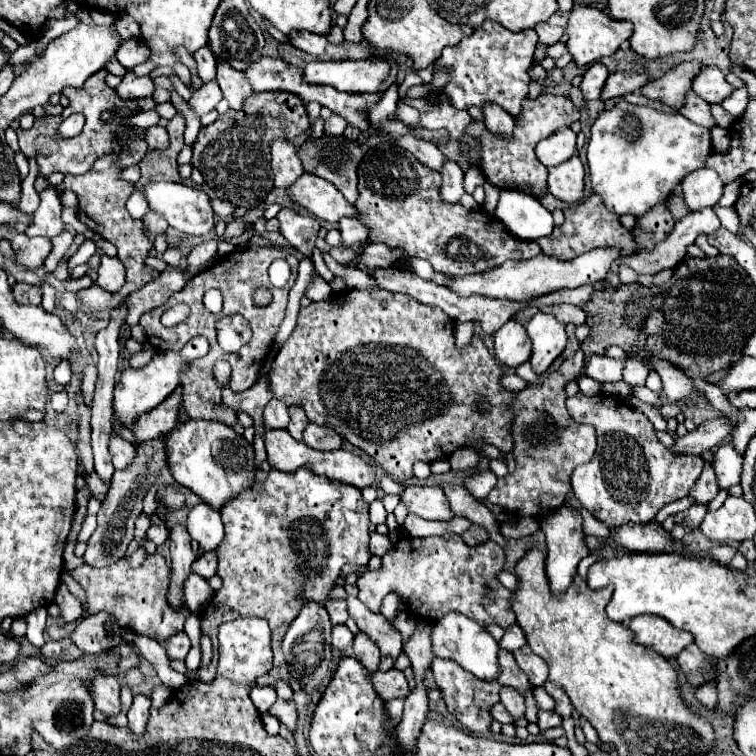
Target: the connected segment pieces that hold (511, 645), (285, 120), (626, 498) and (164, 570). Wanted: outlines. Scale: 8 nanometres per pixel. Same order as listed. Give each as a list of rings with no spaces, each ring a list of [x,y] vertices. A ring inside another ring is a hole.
[[[517,622],[505,630],[503,638],[498,642],[499,646],[510,652],[524,646],[526,642],[525,634]]]
[[[259,92],[259,94],[253,94],[253,98],[249,98],[239,112],[227,110],[211,126],[203,126],[199,130],[199,136],[193,144],[191,164],[193,164],[193,168],[197,168],[203,174],[207,186],[215,192],[215,196],[219,200],[231,202],[233,206],[245,206],[247,210],[251,210],[251,208],[259,206],[261,202],[265,202],[269,192],[273,190],[273,172],[269,166],[271,140],[295,138],[305,128],[309,128],[309,116],[305,112],[305,104],[301,102],[301,98],[297,98],[295,94],[289,94],[289,92]]]
[[[579,392],[577,396],[567,398],[567,408],[569,408],[571,416],[575,418],[575,422],[591,424],[597,432],[597,450],[595,450],[593,460],[583,466],[577,466],[571,476],[571,486],[573,486],[575,498],[597,520],[605,522],[607,526],[619,526],[619,524],[627,524],[627,522],[651,522],[663,506],[687,496],[689,490],[695,486],[695,482],[703,470],[701,456],[693,458],[693,456],[669,454],[669,450],[657,440],[653,424],[641,412],[629,408],[623,398],[605,396],[605,394],[585,396]]]
[[[149,554],[145,562],[137,568],[129,564],[129,558],[121,558],[113,566],[105,568],[93,568],[89,564],[83,564],[75,570],[71,570],[73,578],[83,586],[87,600],[89,600],[89,614],[95,612],[109,612],[117,618],[119,626],[129,628],[137,634],[149,636],[153,640],[167,640],[173,634],[183,632],[185,620],[191,616],[187,606],[175,608],[169,606],[167,594],[169,594],[169,576],[171,576],[171,566],[161,554]]]

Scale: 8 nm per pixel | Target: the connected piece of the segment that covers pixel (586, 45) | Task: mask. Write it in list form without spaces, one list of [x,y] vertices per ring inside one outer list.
[[[581,6],[581,8],[575,8],[569,12],[569,24],[565,28],[569,40],[567,40],[567,50],[571,52],[575,64],[579,68],[585,68],[589,66],[591,62],[597,62],[605,56],[611,56],[619,50],[621,42],[629,40],[629,36],[633,34],[633,24],[631,22],[625,22],[625,20],[613,20],[609,18],[605,12],[597,10],[597,8],[587,8],[587,6]]]

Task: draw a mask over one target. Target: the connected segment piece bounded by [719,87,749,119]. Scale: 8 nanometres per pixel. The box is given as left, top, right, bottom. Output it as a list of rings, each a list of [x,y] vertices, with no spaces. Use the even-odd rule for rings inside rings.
[[[742,87],[734,90],[731,96],[728,96],[719,105],[732,117],[739,119],[742,116],[748,102],[749,99],[747,88]]]

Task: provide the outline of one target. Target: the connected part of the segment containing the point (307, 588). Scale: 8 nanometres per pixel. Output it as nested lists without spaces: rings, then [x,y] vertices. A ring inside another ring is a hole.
[[[279,470],[271,472],[257,472],[257,482],[247,492],[239,494],[233,502],[227,502],[221,508],[221,518],[225,524],[225,540],[219,544],[217,558],[217,576],[221,576],[223,586],[215,592],[211,604],[201,614],[201,632],[207,634],[215,646],[215,656],[207,668],[199,668],[199,678],[203,682],[213,682],[217,670],[217,626],[225,620],[233,620],[237,616],[253,614],[265,618],[271,628],[271,645],[273,649],[273,668],[271,671],[256,679],[258,686],[275,686],[277,680],[287,680],[289,686],[299,692],[301,682],[289,678],[287,664],[283,660],[281,640],[285,636],[287,626],[299,614],[305,602],[321,602],[329,600],[329,592],[335,586],[337,576],[349,564],[367,566],[371,552],[369,552],[369,504],[361,498],[361,490],[349,484],[333,482],[325,476],[313,474],[311,470],[297,470],[293,474],[283,474]],[[297,548],[309,548],[309,562],[297,554]]]

